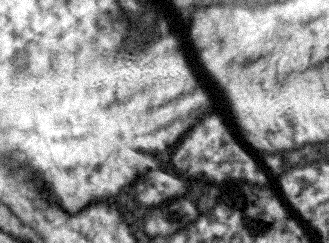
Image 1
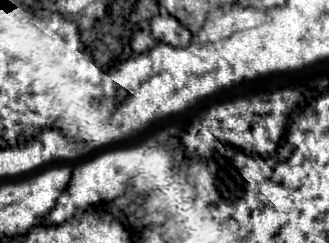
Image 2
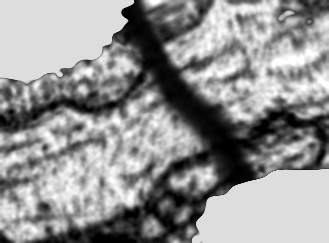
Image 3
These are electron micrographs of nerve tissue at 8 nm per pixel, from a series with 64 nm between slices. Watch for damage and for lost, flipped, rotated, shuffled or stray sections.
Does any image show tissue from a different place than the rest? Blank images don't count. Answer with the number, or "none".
none

